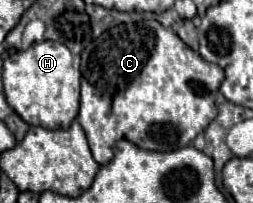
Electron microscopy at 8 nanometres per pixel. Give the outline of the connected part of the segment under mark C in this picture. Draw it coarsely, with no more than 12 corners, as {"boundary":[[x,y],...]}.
{"boundary":[[153,18],[81,52],[77,120],[101,166],[121,138],[189,146],[223,80]]}

